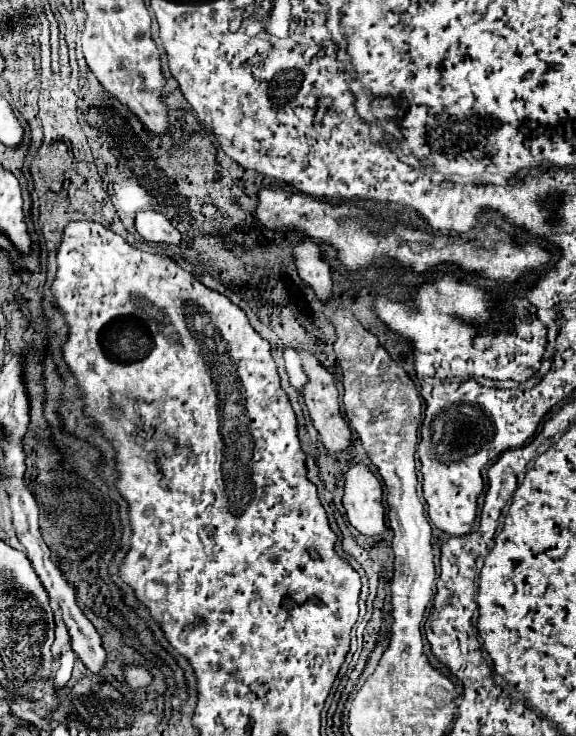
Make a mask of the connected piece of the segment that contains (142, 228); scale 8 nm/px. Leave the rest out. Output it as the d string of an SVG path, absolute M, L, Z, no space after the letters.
M141 211L135 219L137 233L149 243L165 243L165 245L179 245L181 233L157 211Z

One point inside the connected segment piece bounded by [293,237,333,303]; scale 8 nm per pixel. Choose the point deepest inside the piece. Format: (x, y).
(312, 268)

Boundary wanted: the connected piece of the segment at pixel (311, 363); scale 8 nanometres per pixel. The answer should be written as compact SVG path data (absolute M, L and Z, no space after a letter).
M297 351L303 365L305 365L305 373L309 375L309 385L305 387L303 399L305 399L305 407L309 411L309 417L313 421L313 427L319 433L319 441L323 443L325 451L329 453L341 453L351 445L351 429L345 423L343 415L341 415L341 407L339 407L339 391L333 383L333 375L307 351Z

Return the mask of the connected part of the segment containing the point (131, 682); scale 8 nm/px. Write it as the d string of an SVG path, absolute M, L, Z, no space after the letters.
M125 663L123 667L123 677L131 689L145 689L153 681L151 671L147 671L143 665L129 665L129 663Z

